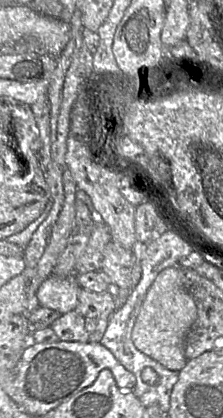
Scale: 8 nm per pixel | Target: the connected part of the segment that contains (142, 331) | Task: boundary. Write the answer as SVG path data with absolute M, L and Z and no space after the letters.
M163 269L148 289L135 320L131 340L135 347L168 370L179 372L187 363L185 338L197 318L197 308L182 282L182 269Z

